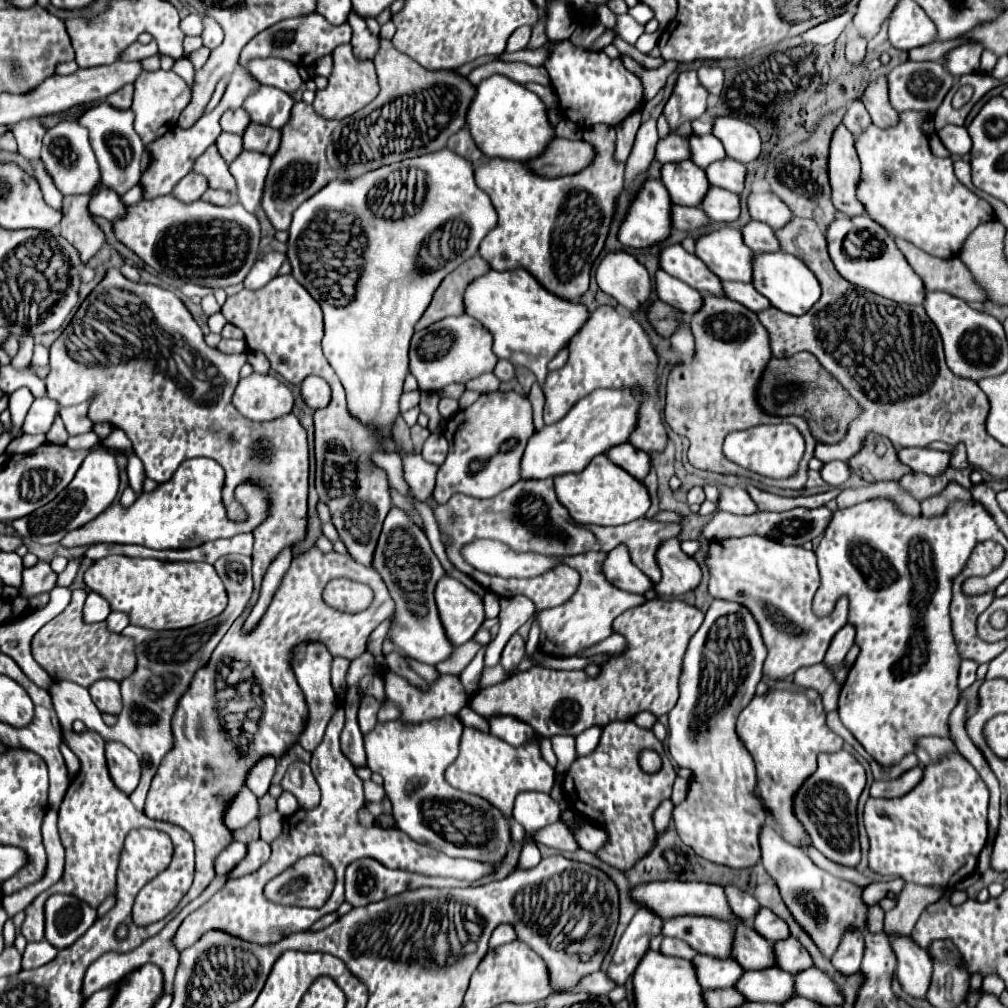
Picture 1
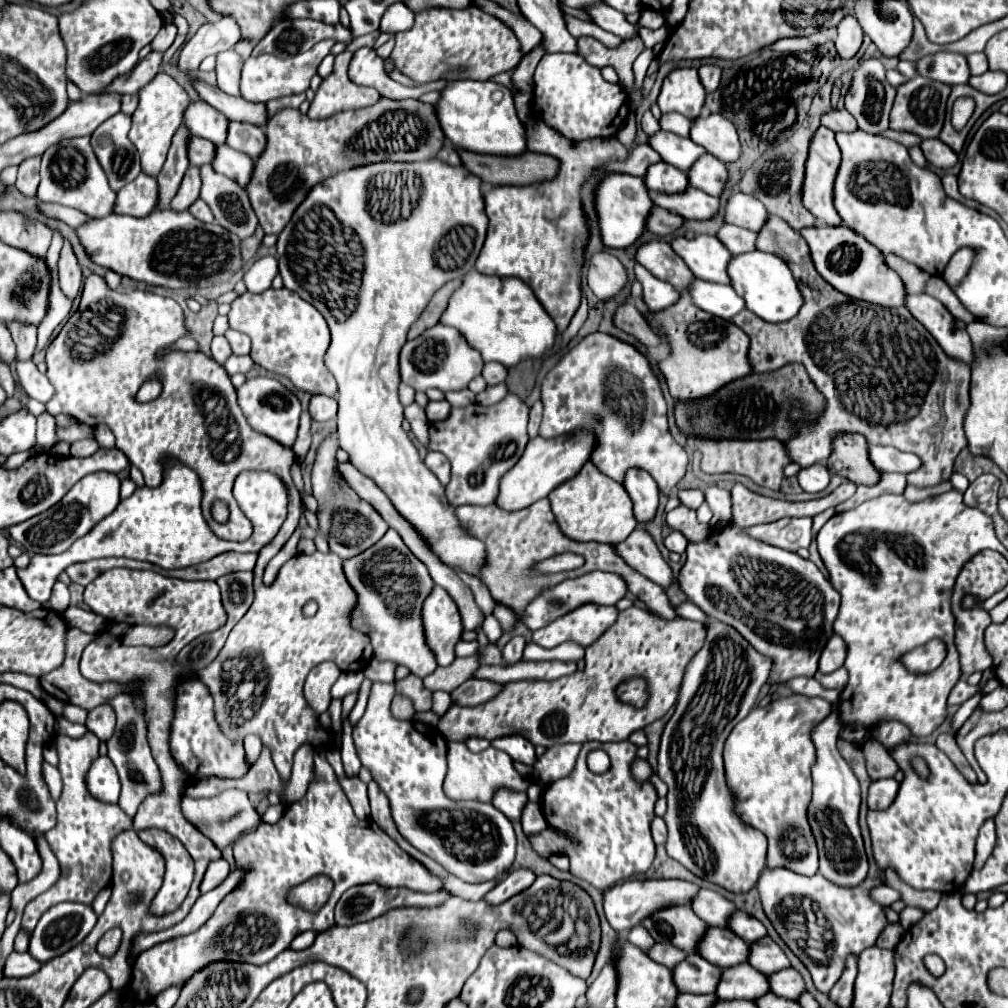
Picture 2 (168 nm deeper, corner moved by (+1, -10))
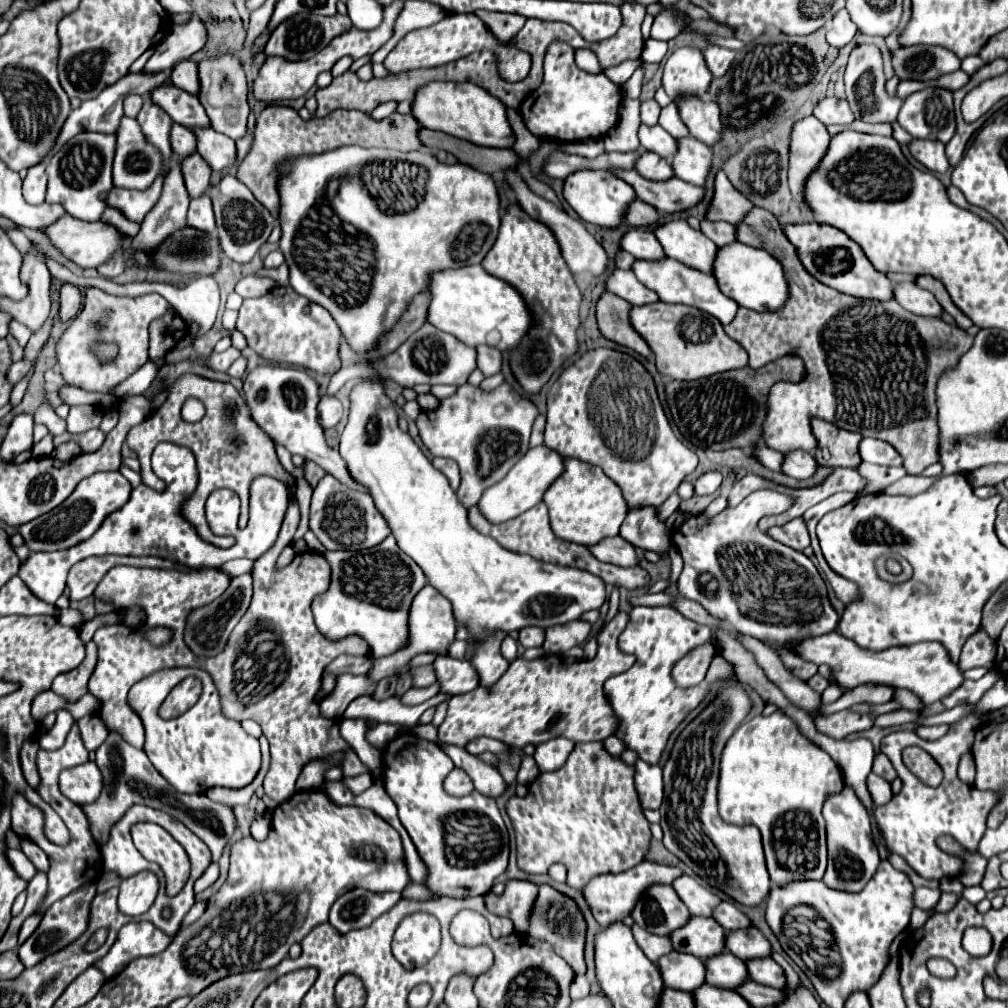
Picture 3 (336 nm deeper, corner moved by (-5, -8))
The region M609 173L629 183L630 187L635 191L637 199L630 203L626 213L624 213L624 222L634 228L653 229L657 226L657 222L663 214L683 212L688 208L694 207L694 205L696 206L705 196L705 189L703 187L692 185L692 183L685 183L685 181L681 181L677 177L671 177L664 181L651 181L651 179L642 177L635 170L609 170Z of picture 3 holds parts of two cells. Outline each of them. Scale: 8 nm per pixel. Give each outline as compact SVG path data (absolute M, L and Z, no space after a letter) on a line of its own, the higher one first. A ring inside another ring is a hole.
M609 170L609 173L629 183L635 191L636 198L648 203L662 215L683 212L696 206L705 196L703 187L685 183L677 177L664 181L651 181L635 170Z
M637 198L630 203L626 213L624 213L624 222L634 228L653 229L657 226L661 216L662 214L654 207Z

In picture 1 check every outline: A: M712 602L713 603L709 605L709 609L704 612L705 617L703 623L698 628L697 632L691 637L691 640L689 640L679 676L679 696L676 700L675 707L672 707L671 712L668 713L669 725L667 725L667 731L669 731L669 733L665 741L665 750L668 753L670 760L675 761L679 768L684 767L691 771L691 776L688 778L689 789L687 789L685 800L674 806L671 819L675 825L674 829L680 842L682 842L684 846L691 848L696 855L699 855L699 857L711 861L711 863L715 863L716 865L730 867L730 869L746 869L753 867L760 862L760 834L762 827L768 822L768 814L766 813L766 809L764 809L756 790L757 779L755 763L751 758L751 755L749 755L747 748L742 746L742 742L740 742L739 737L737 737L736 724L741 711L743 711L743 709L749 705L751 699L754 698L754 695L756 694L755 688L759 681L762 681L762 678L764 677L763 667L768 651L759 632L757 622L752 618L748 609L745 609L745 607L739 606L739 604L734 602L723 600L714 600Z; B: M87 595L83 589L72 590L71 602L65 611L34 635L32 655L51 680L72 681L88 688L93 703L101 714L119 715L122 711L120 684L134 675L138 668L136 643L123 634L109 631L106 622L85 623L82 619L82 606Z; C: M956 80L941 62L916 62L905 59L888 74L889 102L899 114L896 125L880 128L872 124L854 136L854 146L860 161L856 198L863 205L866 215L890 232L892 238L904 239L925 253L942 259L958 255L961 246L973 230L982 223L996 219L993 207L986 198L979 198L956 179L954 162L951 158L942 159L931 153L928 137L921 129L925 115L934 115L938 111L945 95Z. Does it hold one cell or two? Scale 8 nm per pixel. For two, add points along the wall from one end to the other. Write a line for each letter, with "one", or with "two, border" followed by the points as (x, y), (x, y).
A: one
B: two, border (120, 683), (103, 678), (95, 681), (88, 688)
C: two, border (899, 114), (902, 111), (911, 110), (922, 111), (925, 114)

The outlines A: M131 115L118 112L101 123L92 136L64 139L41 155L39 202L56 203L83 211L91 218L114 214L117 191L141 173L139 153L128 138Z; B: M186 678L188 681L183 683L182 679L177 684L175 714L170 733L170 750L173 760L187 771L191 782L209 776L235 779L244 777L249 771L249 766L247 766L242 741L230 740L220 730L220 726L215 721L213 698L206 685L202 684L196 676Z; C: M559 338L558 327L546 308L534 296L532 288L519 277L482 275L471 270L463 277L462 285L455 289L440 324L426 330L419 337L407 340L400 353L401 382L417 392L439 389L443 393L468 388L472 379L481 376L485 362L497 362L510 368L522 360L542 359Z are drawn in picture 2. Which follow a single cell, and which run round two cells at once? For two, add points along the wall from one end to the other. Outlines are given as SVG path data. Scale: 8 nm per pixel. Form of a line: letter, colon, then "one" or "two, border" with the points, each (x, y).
A: two, border (91, 136), (91, 149), (109, 186), (116, 192)
B: one
C: two, border (440, 324), (453, 326), (477, 350), (484, 362)

